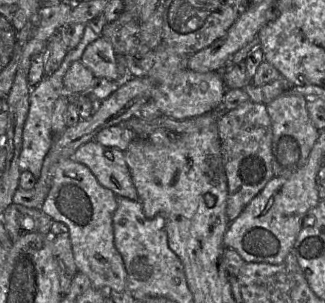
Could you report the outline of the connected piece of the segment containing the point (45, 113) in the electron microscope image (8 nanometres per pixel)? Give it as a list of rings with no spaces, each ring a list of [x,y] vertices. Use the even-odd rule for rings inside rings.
[[[87,24],[81,41],[74,49],[67,52],[60,67],[52,75],[44,76],[30,91],[29,111],[23,129],[23,146],[19,156],[19,168],[22,172],[29,171],[37,179],[41,177],[44,159],[53,144],[51,127],[55,101],[65,93],[63,77],[74,61],[81,60],[85,48],[100,36],[95,34]]]

